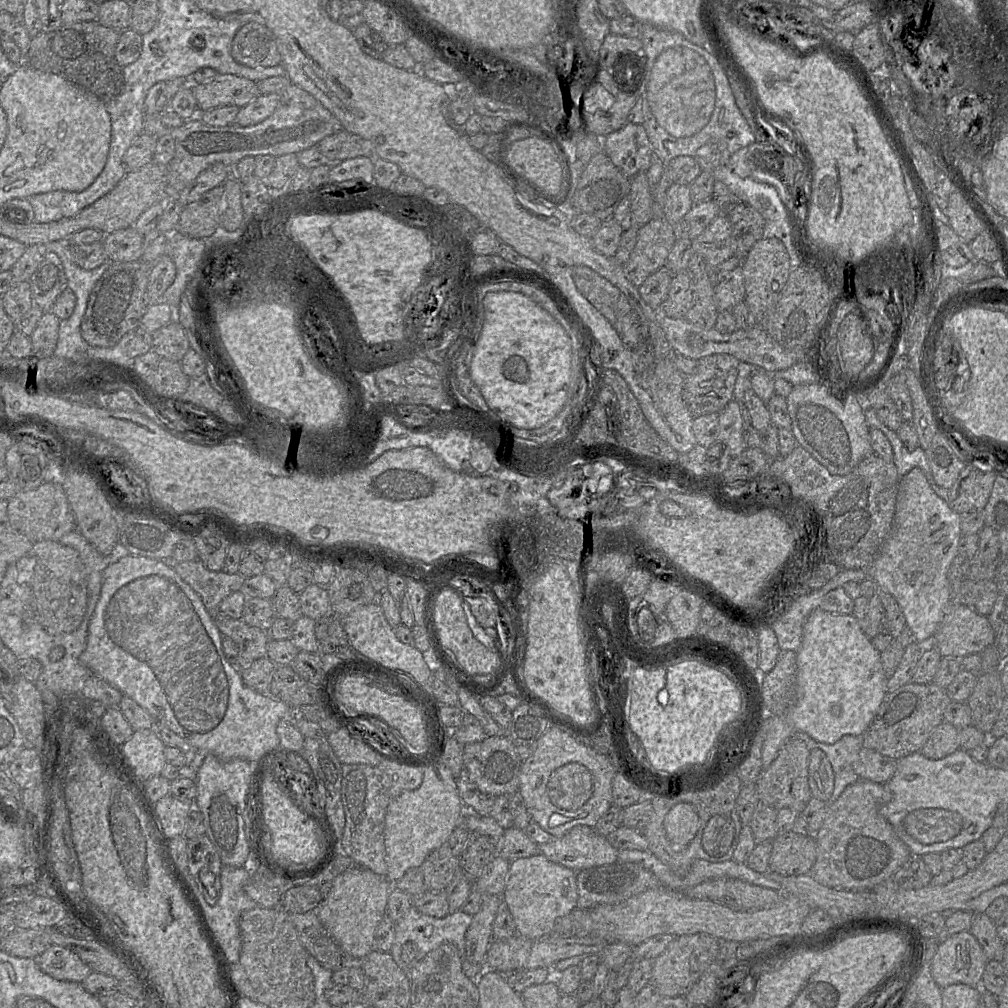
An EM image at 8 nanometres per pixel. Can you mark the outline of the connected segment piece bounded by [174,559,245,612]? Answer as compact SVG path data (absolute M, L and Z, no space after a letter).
M200 559L178 562L175 571L201 597L210 612L216 612L224 598L239 591L245 577L209 570Z

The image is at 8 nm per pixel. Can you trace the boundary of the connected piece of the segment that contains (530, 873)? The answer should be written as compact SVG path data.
M541 853L510 862L502 897L512 915L518 935L534 941L553 933L557 920L576 908L576 873L551 862Z

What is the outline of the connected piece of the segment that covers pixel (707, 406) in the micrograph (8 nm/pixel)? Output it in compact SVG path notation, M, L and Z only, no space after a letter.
M713 354L697 360L694 373L685 376L683 383L683 400L694 418L719 413L733 399L738 364L729 354Z

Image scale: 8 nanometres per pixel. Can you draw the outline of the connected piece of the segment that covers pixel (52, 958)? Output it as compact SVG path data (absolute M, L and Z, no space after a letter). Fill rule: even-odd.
M51 946L32 959L43 972L56 980L82 983L92 972L76 953L61 946Z

